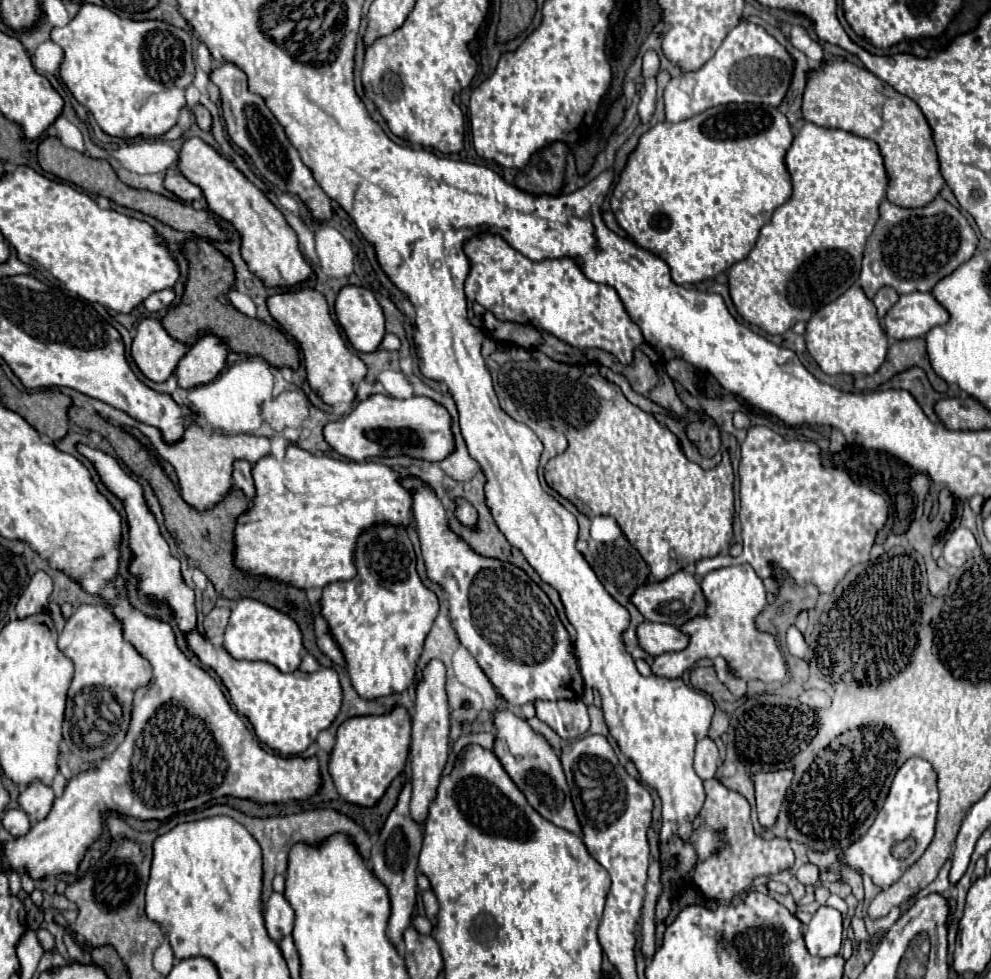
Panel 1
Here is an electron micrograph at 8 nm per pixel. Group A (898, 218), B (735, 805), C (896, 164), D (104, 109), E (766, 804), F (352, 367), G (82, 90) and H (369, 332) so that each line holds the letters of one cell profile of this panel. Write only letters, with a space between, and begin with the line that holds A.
A
B
C
D G
E
F
H

